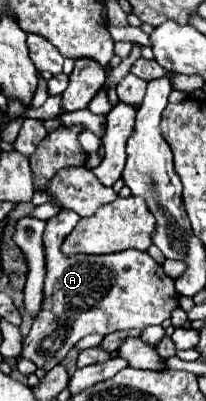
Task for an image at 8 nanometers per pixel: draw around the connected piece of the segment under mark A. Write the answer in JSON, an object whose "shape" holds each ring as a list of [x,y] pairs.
{"shape":[[[62,208],[60,214],[46,222],[44,230],[44,308],[34,318],[30,334],[24,338],[22,358],[32,360],[38,368],[52,370],[62,358],[88,334],[110,334],[130,328],[162,324],[178,306],[174,282],[148,252],[124,250],[104,256],[64,256],[60,246],[74,230],[80,216]]]}

